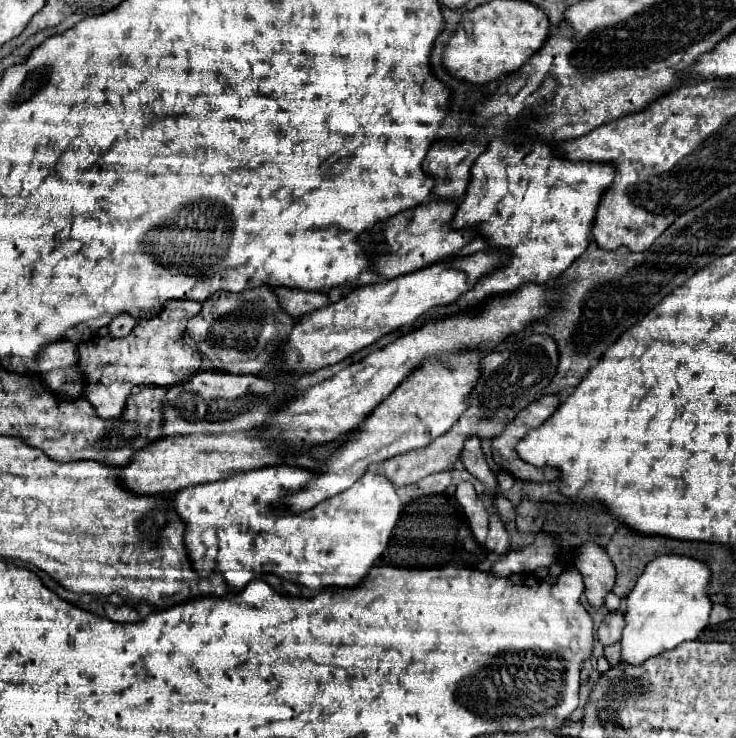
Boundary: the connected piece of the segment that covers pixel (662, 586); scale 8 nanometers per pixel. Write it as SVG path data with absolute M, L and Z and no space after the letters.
M658 556L654 558L634 590L626 598L626 628L622 632L622 660L628 664L642 664L646 658L676 648L686 640L696 640L708 626L712 600L706 586L710 584L710 566L686 556Z

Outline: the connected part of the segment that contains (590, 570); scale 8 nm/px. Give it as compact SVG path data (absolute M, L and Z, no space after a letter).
M584 542L576 550L574 566L580 570L586 586L586 598L594 606L604 604L604 596L614 588L616 570L612 560L608 558L602 546L594 546L594 542Z

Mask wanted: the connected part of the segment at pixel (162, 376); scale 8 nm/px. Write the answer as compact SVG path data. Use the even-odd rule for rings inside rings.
M172 300L158 316L140 320L126 338L96 336L78 346L78 364L82 368L84 380L88 380L84 396L96 408L100 418L120 416L134 386L174 386L188 380L190 376L194 376L194 372L200 370L202 358L183 342L186 322L194 314L198 314L200 308L200 302Z

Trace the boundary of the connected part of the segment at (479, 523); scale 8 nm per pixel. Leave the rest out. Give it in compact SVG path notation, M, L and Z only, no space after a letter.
M460 482L456 486L456 494L454 496L460 502L460 506L464 508L476 540L480 544L484 544L486 534L488 534L488 512L486 512L484 502L480 500L480 496L476 494L476 490L474 490L474 486L470 482Z

